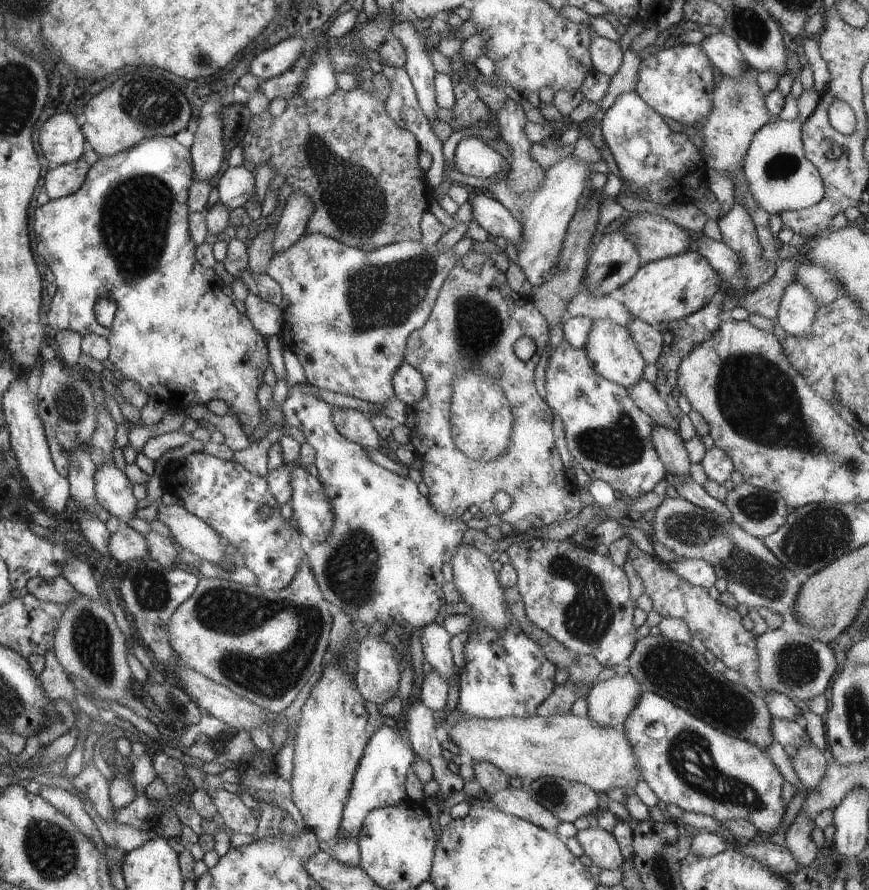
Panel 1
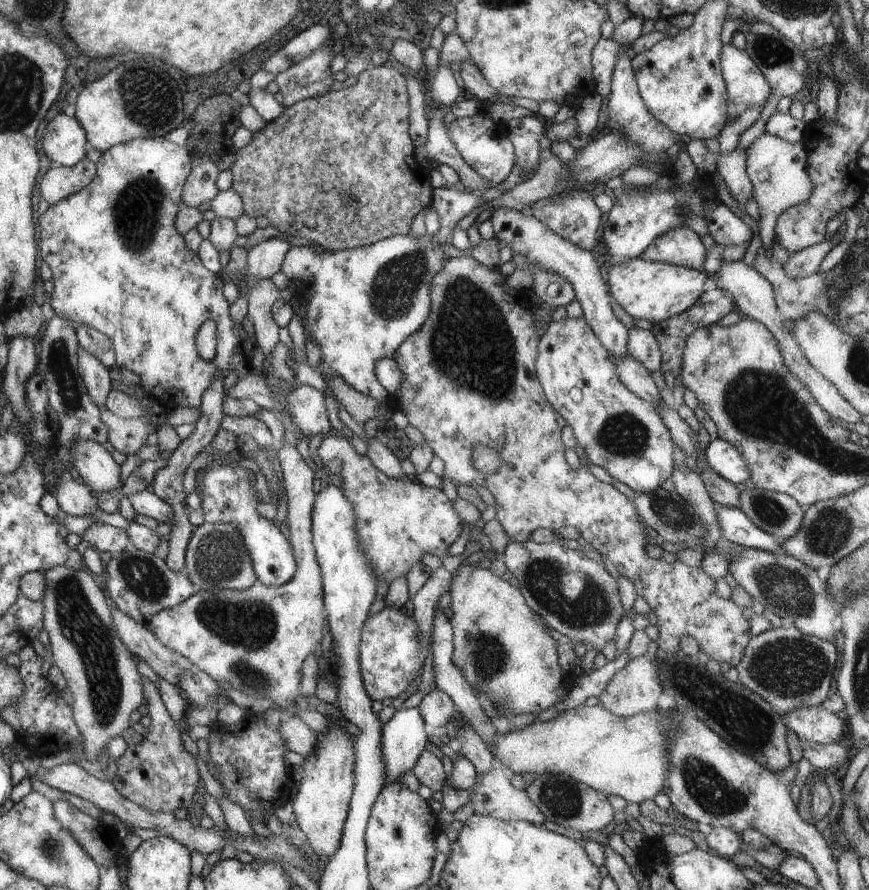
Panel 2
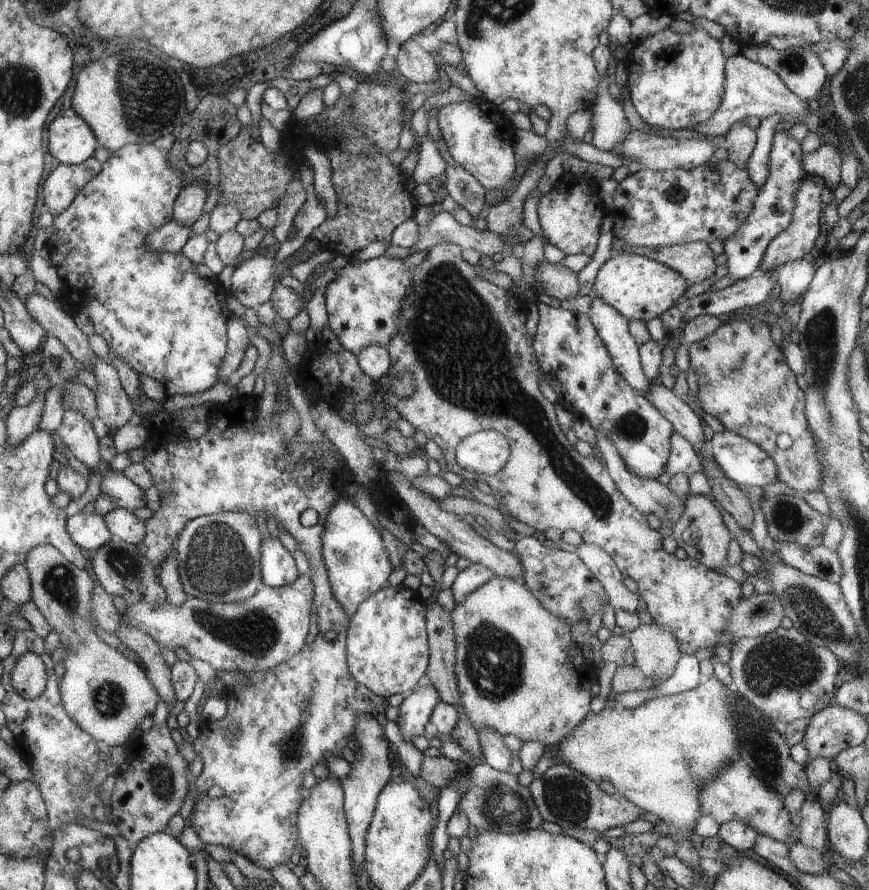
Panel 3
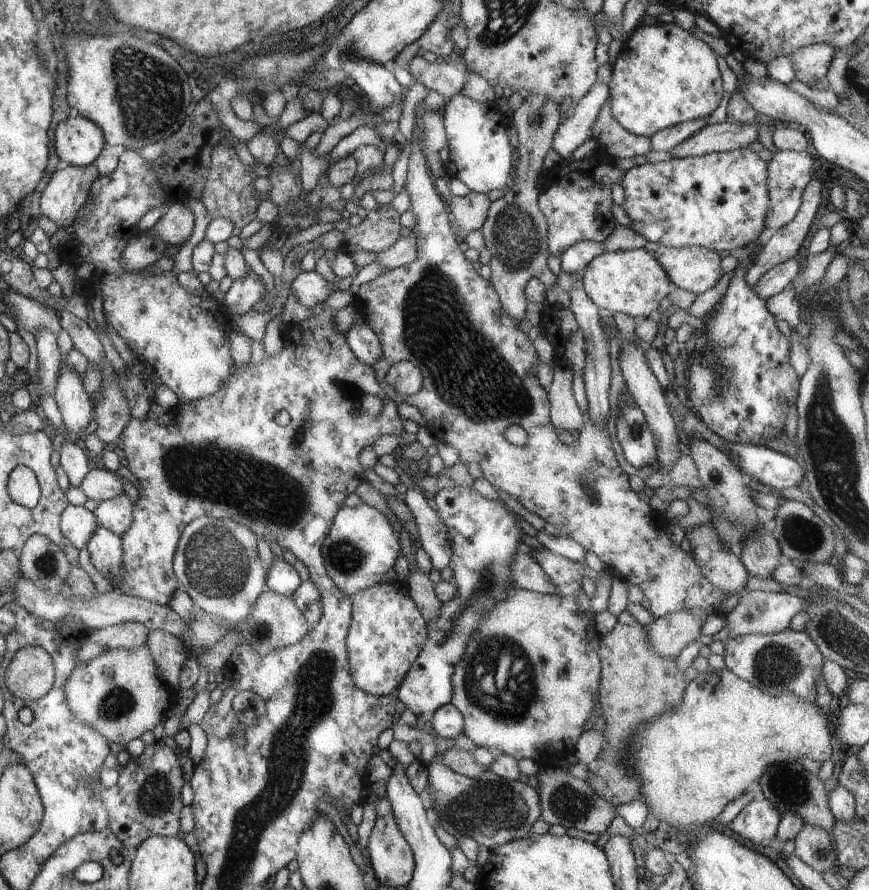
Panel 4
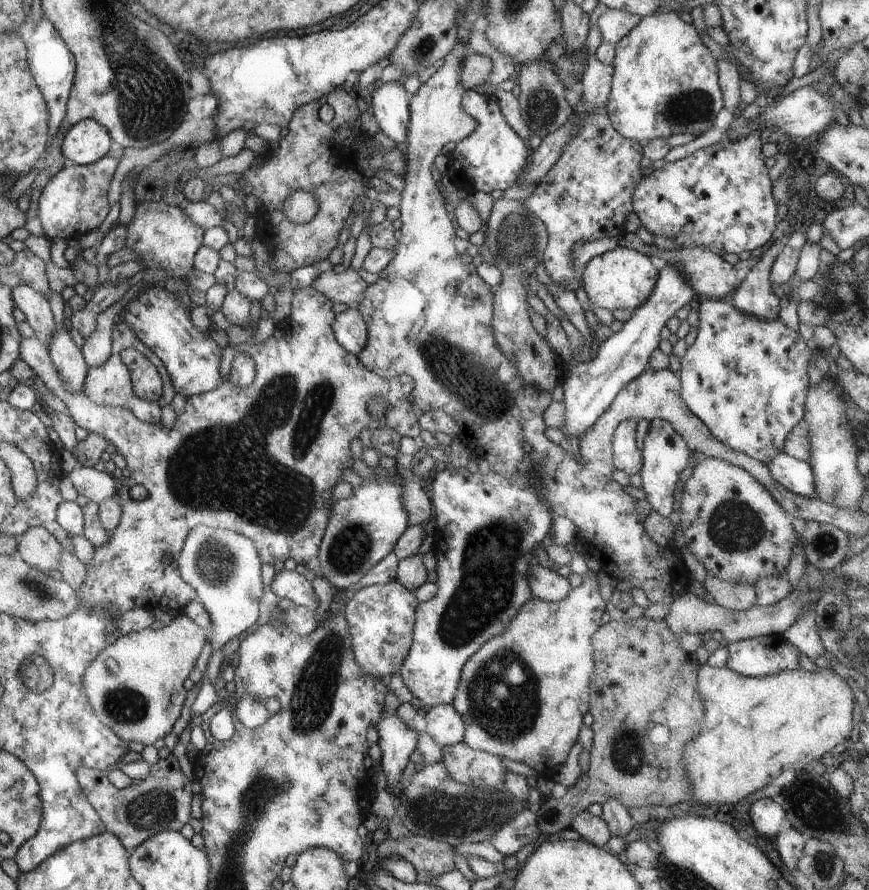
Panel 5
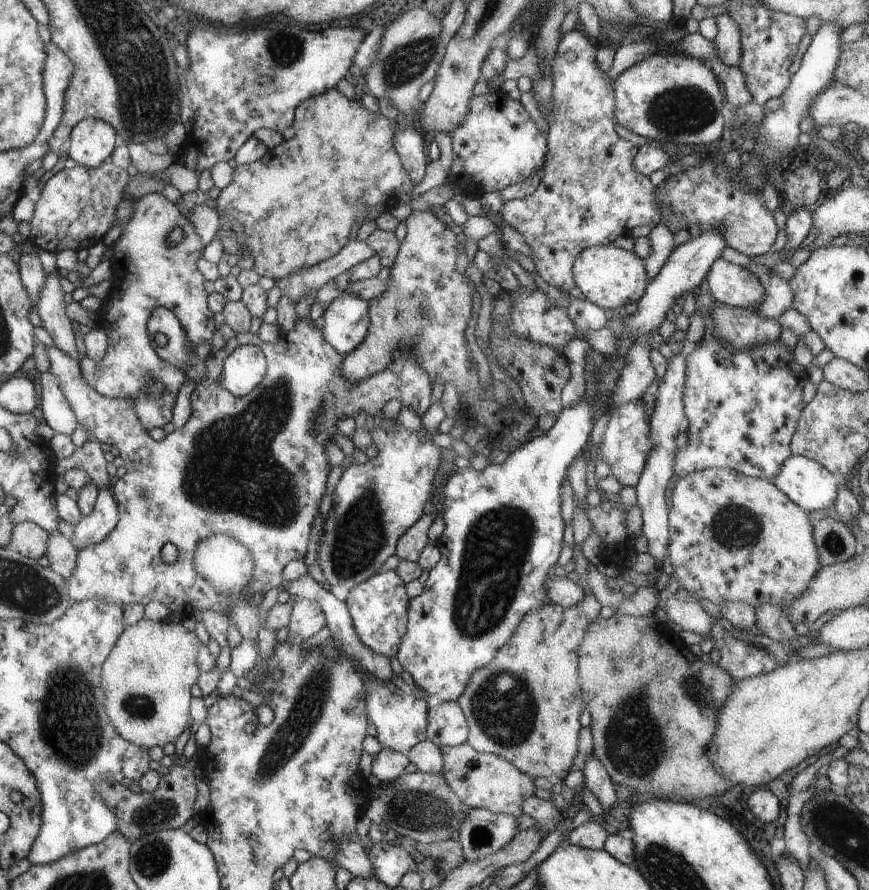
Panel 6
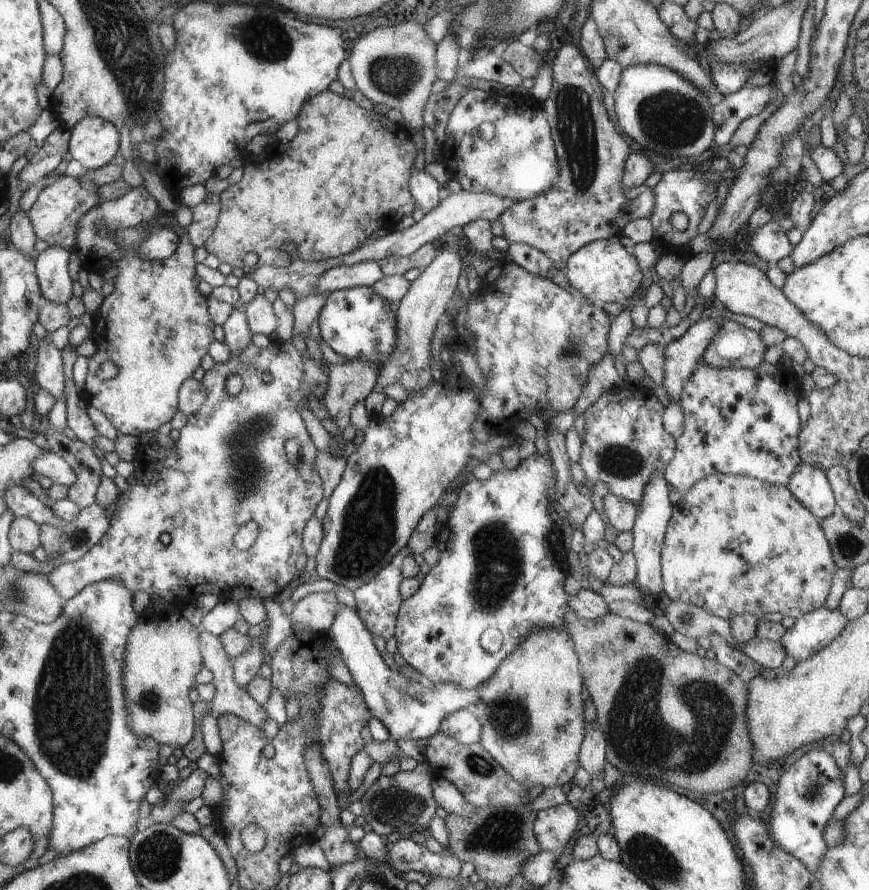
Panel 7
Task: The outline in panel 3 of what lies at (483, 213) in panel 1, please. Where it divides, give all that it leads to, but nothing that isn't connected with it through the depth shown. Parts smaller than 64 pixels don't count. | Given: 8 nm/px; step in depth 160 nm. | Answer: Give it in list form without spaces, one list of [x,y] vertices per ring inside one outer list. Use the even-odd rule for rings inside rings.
[[[593,292],[590,295],[592,296],[592,306],[590,306],[590,312],[587,316],[590,318],[592,325],[596,328],[598,336],[600,336],[600,339],[604,342],[608,353],[612,356],[614,367],[622,378],[624,378],[634,390],[637,390],[638,394],[642,394],[642,396],[646,398],[646,392],[648,392],[648,388],[650,388],[650,384],[653,382],[644,374],[644,370],[642,370],[639,346],[630,333],[628,320],[612,308],[612,306],[608,306],[608,304],[602,302]]]

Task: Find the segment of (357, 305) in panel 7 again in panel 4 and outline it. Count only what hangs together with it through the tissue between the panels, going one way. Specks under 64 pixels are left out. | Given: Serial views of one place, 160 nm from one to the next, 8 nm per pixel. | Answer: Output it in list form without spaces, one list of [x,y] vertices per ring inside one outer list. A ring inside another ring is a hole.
[[[365,321],[360,322],[360,324],[354,323],[345,333],[345,339],[348,340],[354,357],[370,367],[382,356],[380,340]]]

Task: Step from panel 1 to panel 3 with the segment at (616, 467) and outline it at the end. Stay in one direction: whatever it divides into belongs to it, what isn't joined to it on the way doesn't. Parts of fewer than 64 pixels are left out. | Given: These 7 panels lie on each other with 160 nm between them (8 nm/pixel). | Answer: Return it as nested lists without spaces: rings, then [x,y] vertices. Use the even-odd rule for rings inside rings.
[[[540,302],[536,308],[540,322],[533,336],[534,353],[540,373],[558,395],[557,403],[572,413],[575,421],[588,416],[594,428],[608,429],[626,468],[638,477],[657,479],[664,474],[674,432],[672,424],[617,372],[612,356],[586,314]]]

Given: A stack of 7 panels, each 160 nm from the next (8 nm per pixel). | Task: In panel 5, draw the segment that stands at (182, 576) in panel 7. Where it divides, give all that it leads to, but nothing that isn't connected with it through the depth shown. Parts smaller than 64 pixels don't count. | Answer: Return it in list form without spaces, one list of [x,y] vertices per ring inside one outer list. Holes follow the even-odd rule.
[[[311,286],[294,291],[290,314],[283,326],[276,325],[274,333],[264,344],[256,346],[246,342],[241,345],[228,344],[223,348],[222,376],[225,381],[208,393],[186,397],[182,413],[176,415],[172,428],[165,426],[162,421],[142,422],[126,408],[98,405],[84,392],[70,391],[54,366],[49,347],[35,336],[23,338],[22,360],[66,404],[77,426],[101,434],[108,442],[112,442],[130,470],[126,486],[117,492],[123,508],[119,525],[110,534],[106,544],[94,549],[94,557],[85,566],[85,582],[76,589],[84,606],[110,609],[115,618],[132,609],[150,610],[164,606],[181,613],[189,602],[197,600],[197,594],[180,576],[177,565],[180,551],[194,527],[208,524],[226,528],[228,514],[224,508],[230,508],[230,530],[252,540],[263,563],[275,564],[276,560],[292,558],[297,564],[305,566],[308,572],[323,576],[320,546],[329,526],[330,505],[334,504],[330,496],[332,488],[345,480],[344,471],[352,469],[352,440],[359,439],[366,429],[373,431],[388,427],[401,437],[410,438],[418,437],[421,432],[419,415],[408,403],[415,380],[409,375],[382,379],[370,373],[360,364],[357,356],[337,341],[333,331],[336,317],[333,302]],[[240,352],[253,353],[256,360],[255,379],[246,387],[235,386],[228,379],[232,360]],[[374,397],[380,397],[388,403],[383,418],[375,419],[368,412],[367,404]],[[136,484],[148,490],[144,500],[134,500],[130,496],[130,489]],[[164,553],[169,553],[170,561],[162,559]]]

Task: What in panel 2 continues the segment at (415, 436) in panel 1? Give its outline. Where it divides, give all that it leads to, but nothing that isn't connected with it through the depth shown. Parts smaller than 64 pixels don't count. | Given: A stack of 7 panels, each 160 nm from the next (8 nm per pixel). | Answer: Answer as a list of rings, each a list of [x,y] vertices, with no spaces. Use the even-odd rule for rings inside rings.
[[[472,257],[448,258],[442,264],[442,270],[438,270],[438,274],[430,282],[430,313],[426,316],[426,321],[422,324],[421,328],[418,328],[416,332],[410,334],[410,337],[406,338],[398,346],[396,352],[394,352],[393,360],[398,364],[398,368],[402,372],[402,382],[400,382],[400,388],[394,394],[388,394],[388,406],[393,411],[400,411],[406,415],[409,425],[422,432],[426,441],[425,444],[428,444],[432,448],[434,455],[444,462],[444,480],[450,480],[456,489],[458,486],[462,486],[462,484],[467,484],[474,489],[487,488],[492,493],[496,500],[495,508],[497,514],[495,520],[502,525],[510,541],[525,542],[530,539],[532,532],[539,528],[550,530],[553,533],[556,533],[559,528],[564,528],[565,526],[577,528],[588,544],[596,548],[604,557],[606,556],[618,569],[618,572],[622,576],[626,576],[634,584],[634,590],[636,590],[638,597],[644,598],[648,602],[648,606],[650,606],[650,609],[654,611],[657,617],[656,626],[660,632],[660,638],[656,641],[656,646],[659,649],[664,652],[670,652],[670,654],[676,654],[678,650],[682,650],[680,648],[680,638],[682,636],[690,636],[694,638],[699,648],[708,654],[710,659],[720,664],[726,662],[732,665],[732,667],[736,667],[736,664],[742,659],[742,654],[744,654],[750,638],[753,636],[750,632],[749,620],[746,620],[743,616],[743,608],[738,606],[732,598],[724,599],[719,597],[716,593],[716,580],[710,578],[710,574],[706,574],[702,568],[692,568],[692,566],[677,561],[668,564],[668,562],[662,562],[660,559],[650,558],[645,550],[645,546],[653,542],[653,540],[646,540],[649,537],[645,532],[644,524],[642,524],[643,521],[638,516],[633,502],[630,502],[612,484],[598,480],[585,466],[580,465],[576,470],[572,470],[566,462],[566,447],[562,442],[562,432],[556,421],[556,412],[553,411],[553,407],[546,399],[546,394],[536,375],[535,363],[536,354],[538,354],[537,345],[539,336],[536,334],[536,326],[534,326],[532,299],[533,295],[531,291],[524,289],[512,290],[506,284],[506,277],[500,271],[491,270]],[[478,444],[484,444],[488,448],[494,448],[500,454],[502,468],[498,472],[484,476],[482,472],[478,472],[474,468],[474,462],[472,462],[472,446],[478,446]]]

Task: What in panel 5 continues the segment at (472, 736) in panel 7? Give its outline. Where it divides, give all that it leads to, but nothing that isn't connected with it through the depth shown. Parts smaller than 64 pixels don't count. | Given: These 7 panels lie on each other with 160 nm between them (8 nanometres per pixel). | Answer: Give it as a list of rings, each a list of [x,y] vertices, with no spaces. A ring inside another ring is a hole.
[[[452,704],[436,705],[424,716],[428,733],[441,747],[463,741],[465,724]]]

